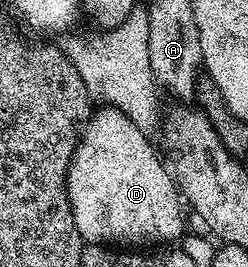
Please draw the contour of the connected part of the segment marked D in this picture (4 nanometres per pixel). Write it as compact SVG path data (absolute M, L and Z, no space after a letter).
M104 105L93 110L91 119L80 132L76 151L72 155L72 164L68 166L74 225L82 240L100 245L127 245L132 249L140 249L143 248L140 247L143 243L168 245L171 244L168 243L171 239L179 240L185 234L182 196L171 170L165 164L164 167L160 164L160 155L152 148L148 139L151 138L135 127L130 117L126 117L126 113L118 108Z

